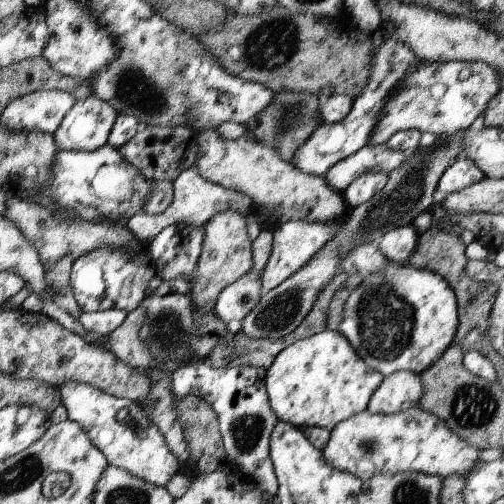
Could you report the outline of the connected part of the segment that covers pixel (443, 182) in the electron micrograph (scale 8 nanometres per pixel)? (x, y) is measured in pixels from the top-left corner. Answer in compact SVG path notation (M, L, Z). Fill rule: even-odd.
M468 158L458 159L442 174L442 178L437 182L437 189L444 194L454 194L471 184L480 182L484 177L485 174L475 162Z

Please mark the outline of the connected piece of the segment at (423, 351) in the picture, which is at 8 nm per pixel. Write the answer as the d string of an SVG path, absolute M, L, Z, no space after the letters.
M388 261L386 268L372 272L368 278L363 277L362 284L348 296L337 331L349 338L350 344L370 368L385 377L398 371L422 374L428 370L452 344L458 323L457 298L445 278L430 270L412 268L407 263Z

